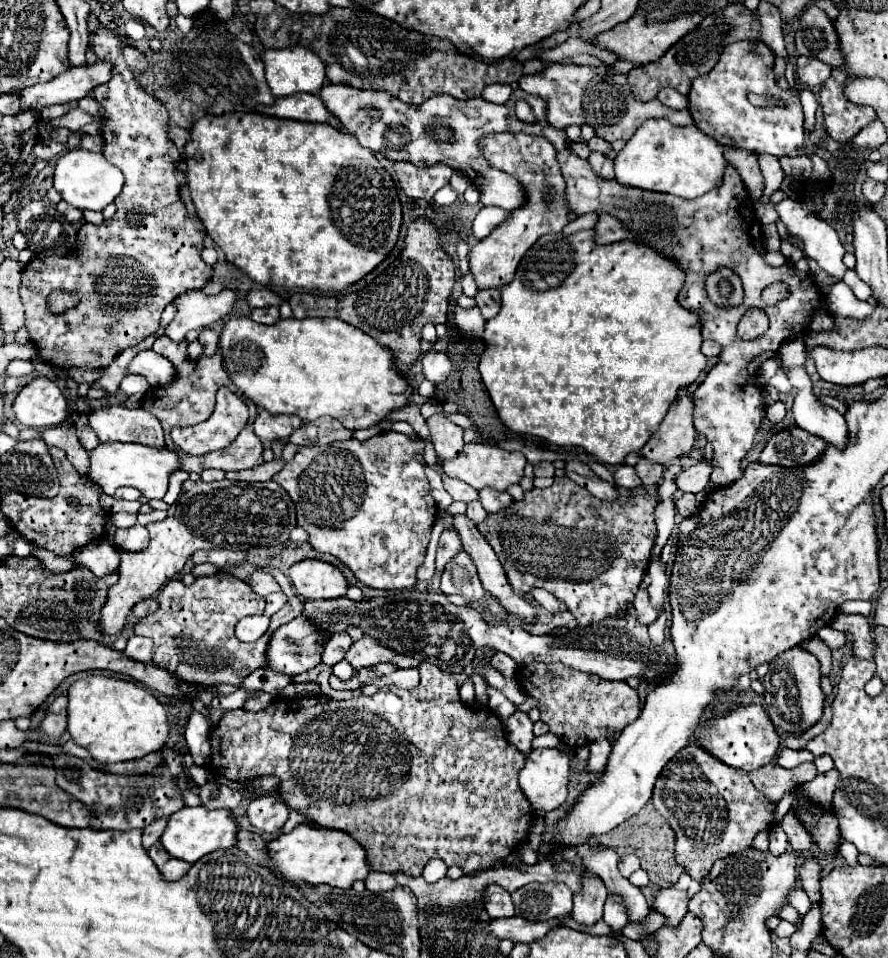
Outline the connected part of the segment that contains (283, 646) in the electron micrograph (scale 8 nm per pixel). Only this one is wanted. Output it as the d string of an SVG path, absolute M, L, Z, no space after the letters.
M295 617L291 623L281 625L269 643L267 663L271 669L287 675L299 675L321 663L325 641L333 631L315 627L305 617Z

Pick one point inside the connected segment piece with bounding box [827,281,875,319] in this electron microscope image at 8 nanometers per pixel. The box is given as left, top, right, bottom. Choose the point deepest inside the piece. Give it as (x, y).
(841, 301)

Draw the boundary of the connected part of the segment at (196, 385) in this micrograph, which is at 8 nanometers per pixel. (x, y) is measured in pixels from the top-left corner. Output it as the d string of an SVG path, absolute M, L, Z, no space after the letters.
M167 335L163 337L157 337L157 341L153 343L151 347L155 353L163 355L165 359L169 361L177 361L177 373L175 373L175 379L169 383L169 385L163 385L163 387L155 387L155 389L149 389L141 401L141 407L147 409L149 413L153 413L161 425L163 425L163 431L165 431L165 445L171 449L171 451L177 451L171 437L169 437L169 431L173 425L183 425L183 427L189 427L189 425L195 425L195 423L201 423L205 419L209 419L209 415L213 413L213 401L215 401L215 393L219 387L223 385L229 385L229 377L223 369L223 363L221 363L221 351L217 349L215 355L199 355L197 359L189 359L189 353L187 353L187 341L171 341Z

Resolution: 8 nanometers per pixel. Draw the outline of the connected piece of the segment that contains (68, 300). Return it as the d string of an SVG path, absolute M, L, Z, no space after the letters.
M57 289L49 295L49 311L53 314L62 314L73 305L77 305L77 295Z

